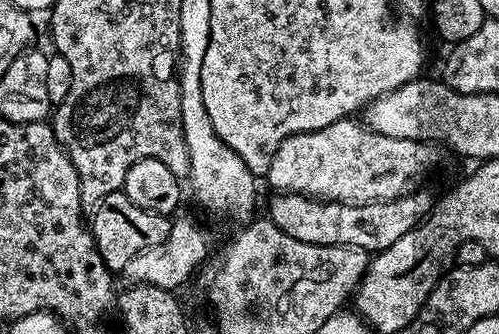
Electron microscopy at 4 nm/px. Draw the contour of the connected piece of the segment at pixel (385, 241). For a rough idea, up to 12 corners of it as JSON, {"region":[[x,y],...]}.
{"region":[[421,187],[343,205],[275,194],[267,220],[290,239],[383,253],[432,212]]}

